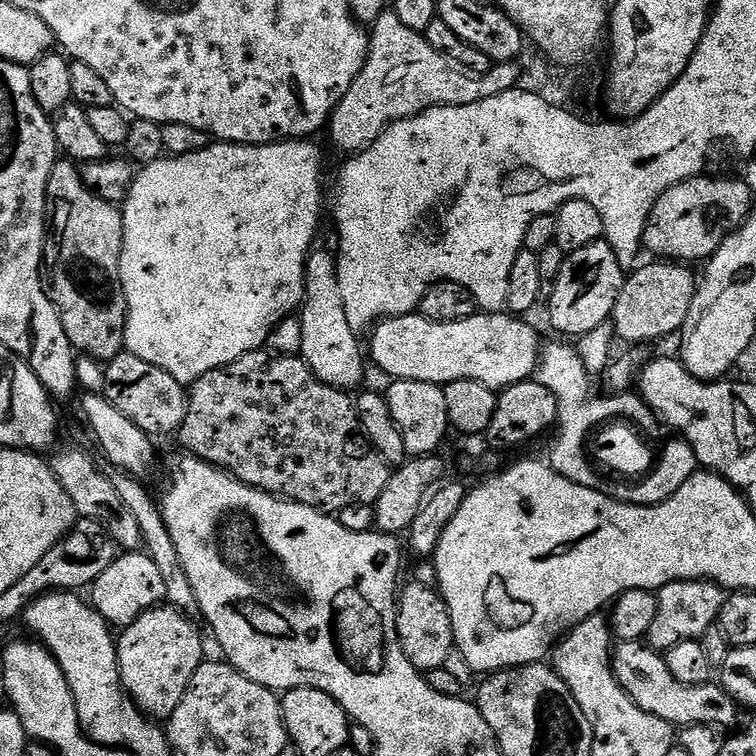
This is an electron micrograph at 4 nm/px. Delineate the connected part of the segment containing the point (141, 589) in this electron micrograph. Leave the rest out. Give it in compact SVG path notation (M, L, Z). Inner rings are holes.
M147 551L124 552L117 555L116 561L90 586L90 603L98 614L109 626L115 626L123 630L129 624L134 623L143 612L150 611L151 608L159 608L167 601L166 578L162 578L158 566L148 557ZM117 624L117 625L116 625Z

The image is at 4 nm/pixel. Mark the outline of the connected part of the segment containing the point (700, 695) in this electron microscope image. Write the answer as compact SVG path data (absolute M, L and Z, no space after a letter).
M638 640L617 643L612 653L611 665L622 690L626 690L626 694L630 694L630 698L638 706L642 706L642 710L662 718L667 724L704 724L708 728L725 730L724 728L730 727L736 720L738 705L730 698L730 694L724 692L719 683L709 682L690 686L678 682L678 678L670 674L667 659L648 647L647 643Z

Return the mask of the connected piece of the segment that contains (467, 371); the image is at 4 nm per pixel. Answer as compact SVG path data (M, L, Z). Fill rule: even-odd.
M504 312L477 314L465 320L455 320L445 324L440 324L436 320L427 320L425 316L419 314L389 316L381 319L371 329L370 360L371 363L373 360L392 380L417 380L441 386L459 380L473 380L482 382L494 390L503 390L512 384L529 379L540 362L542 340L536 337L535 330L524 320L527 319Z

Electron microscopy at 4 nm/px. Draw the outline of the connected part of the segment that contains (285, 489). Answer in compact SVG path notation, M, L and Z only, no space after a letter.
M268 350L244 352L242 358L225 368L202 374L190 385L188 409L178 439L185 453L231 472L251 488L329 514L339 514L352 504L375 505L393 474L364 437L353 397L320 381L299 355L282 356Z

